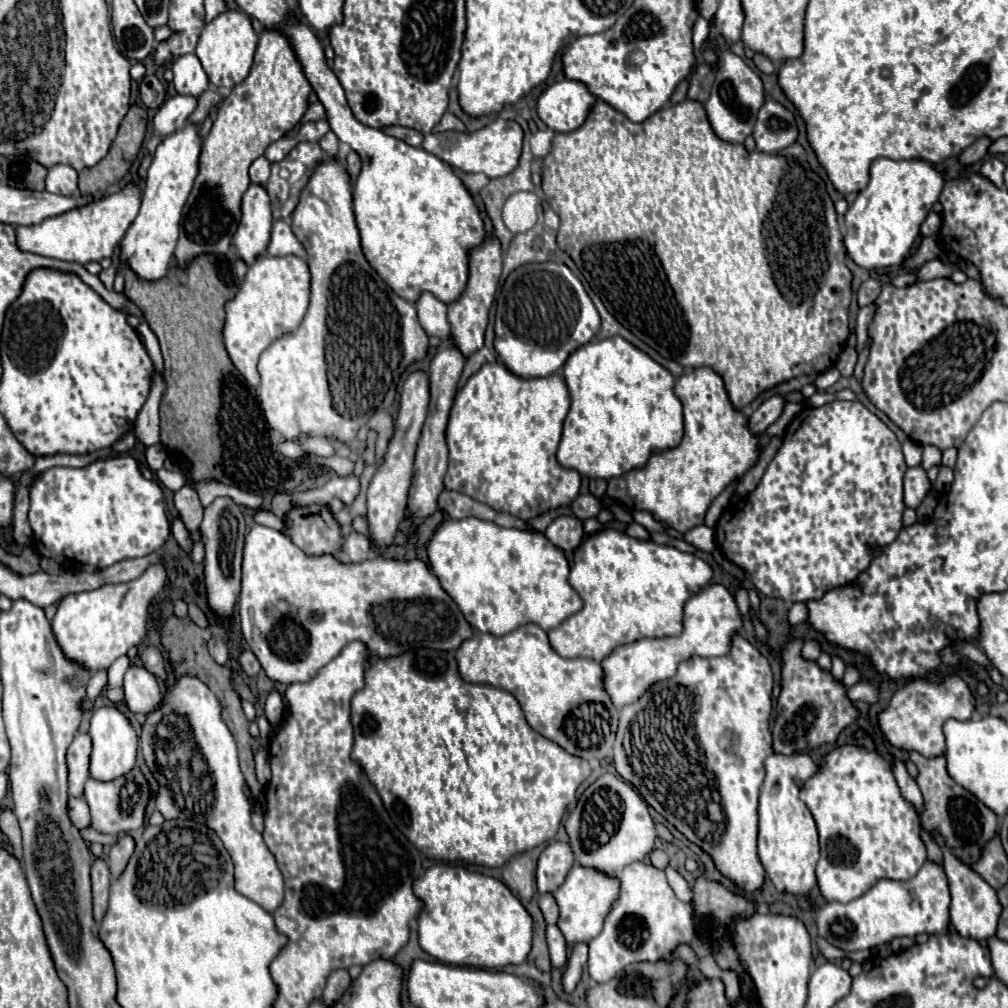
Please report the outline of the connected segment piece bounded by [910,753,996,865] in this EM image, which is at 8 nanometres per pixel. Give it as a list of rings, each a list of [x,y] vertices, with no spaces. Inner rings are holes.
[[[910,753],[910,761],[916,763],[916,767],[918,767],[916,783],[924,795],[924,803],[926,803],[926,809],[922,813],[922,825],[930,833],[934,833],[934,831],[942,833],[948,847],[952,849],[952,853],[968,865],[970,861],[974,861],[978,857],[982,847],[994,837],[996,815],[984,803],[980,803],[972,793],[968,793],[964,787],[954,783],[954,779],[948,775],[944,757],[926,759],[918,753]]]

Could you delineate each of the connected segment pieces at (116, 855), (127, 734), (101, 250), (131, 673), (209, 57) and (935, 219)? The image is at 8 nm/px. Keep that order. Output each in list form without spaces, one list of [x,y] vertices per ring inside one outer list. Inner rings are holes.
[[[120,835],[120,839],[116,841],[116,845],[112,847],[110,855],[108,855],[108,867],[110,867],[110,875],[112,879],[118,879],[124,871],[124,867],[128,865],[128,859],[134,851],[134,841],[128,835]]]
[[[98,707],[94,709],[90,717],[90,729],[92,737],[92,757],[90,757],[90,775],[98,781],[112,781],[120,775],[126,775],[132,771],[136,763],[136,749],[138,749],[138,735],[130,723],[130,719],[116,707]]]
[[[128,183],[124,189],[116,193],[106,193],[104,197],[80,205],[64,215],[56,215],[52,219],[44,219],[44,223],[16,227],[18,247],[22,251],[30,251],[42,257],[52,257],[60,261],[74,261],[74,263],[90,263],[100,261],[104,257],[112,257],[116,245],[136,219],[142,201],[142,187],[138,183]]]
[[[130,667],[124,675],[124,691],[126,703],[132,713],[148,715],[148,711],[156,711],[164,699],[164,691],[160,681],[148,673],[144,667]]]
[[[226,11],[218,15],[214,21],[210,21],[208,25],[204,25],[200,39],[198,39],[196,55],[212,85],[232,89],[248,77],[254,51],[256,51],[256,43],[258,43],[258,35],[254,33],[248,15],[242,11]]]
[[[930,211],[928,213],[928,217],[926,217],[926,221],[922,223],[922,235],[926,237],[926,235],[936,235],[938,231],[940,231],[940,215],[938,213],[934,213],[934,211]]]

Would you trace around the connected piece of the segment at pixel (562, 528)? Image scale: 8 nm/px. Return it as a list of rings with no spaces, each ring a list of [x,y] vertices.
[[[560,515],[548,525],[544,535],[564,553],[572,553],[584,541],[584,525],[574,515]]]

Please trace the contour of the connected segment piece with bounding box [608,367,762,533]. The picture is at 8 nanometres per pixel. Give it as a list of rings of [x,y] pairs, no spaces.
[[[696,367],[688,373],[684,373],[676,381],[674,391],[684,407],[684,439],[682,439],[682,443],[670,451],[652,455],[644,469],[632,469],[620,477],[610,479],[608,495],[622,501],[630,509],[634,507],[634,509],[650,511],[658,521],[664,521],[668,527],[674,527],[676,531],[686,533],[688,529],[702,525],[710,503],[728,485],[732,485],[740,477],[744,477],[744,471],[748,471],[748,467],[756,465],[756,459],[760,457],[760,451],[762,451],[758,447],[762,435],[752,435],[752,431],[748,431],[748,417],[730,403],[730,397],[722,383],[722,377],[714,369]]]

